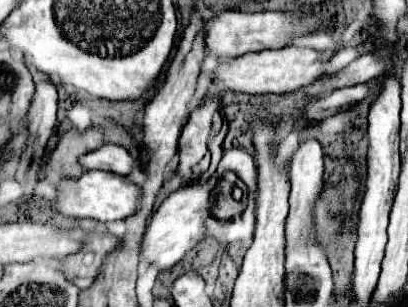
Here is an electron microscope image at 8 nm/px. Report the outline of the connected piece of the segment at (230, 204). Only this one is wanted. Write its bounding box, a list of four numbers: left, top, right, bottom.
[214,173,248,221]

